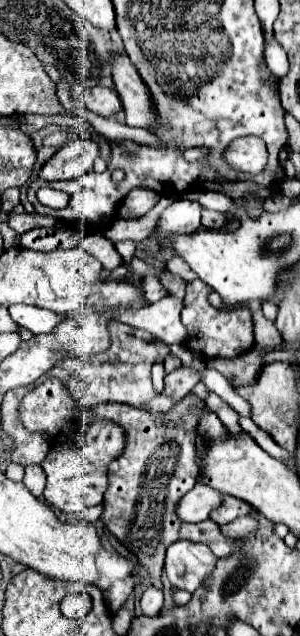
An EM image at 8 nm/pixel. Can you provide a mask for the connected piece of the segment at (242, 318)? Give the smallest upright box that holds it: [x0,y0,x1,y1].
[181,280,255,358]

